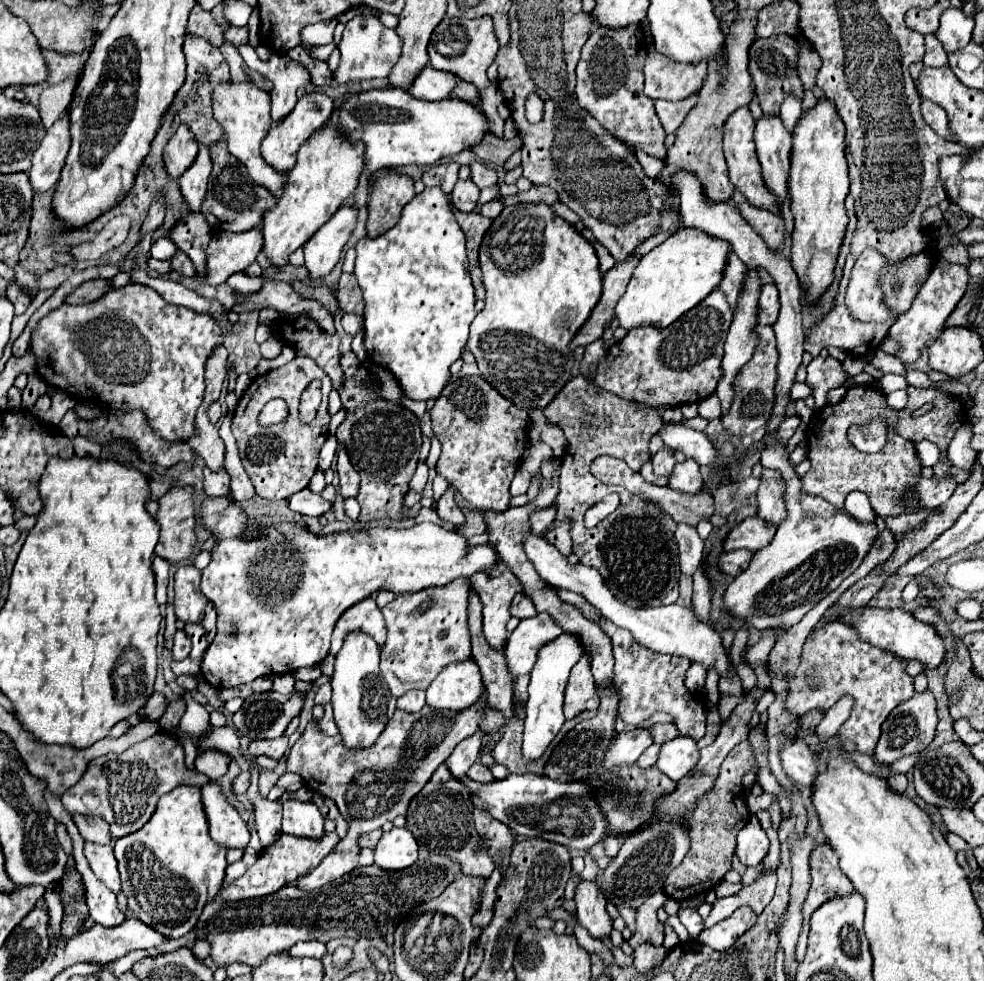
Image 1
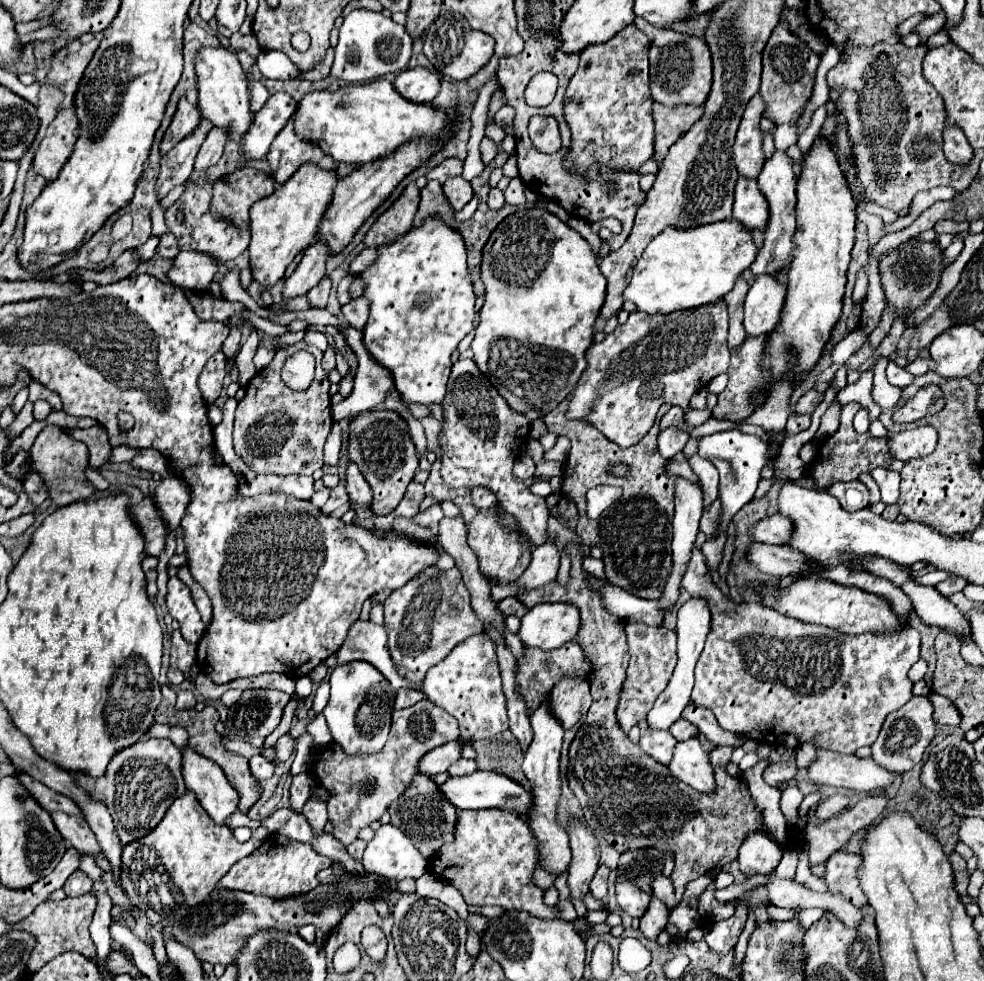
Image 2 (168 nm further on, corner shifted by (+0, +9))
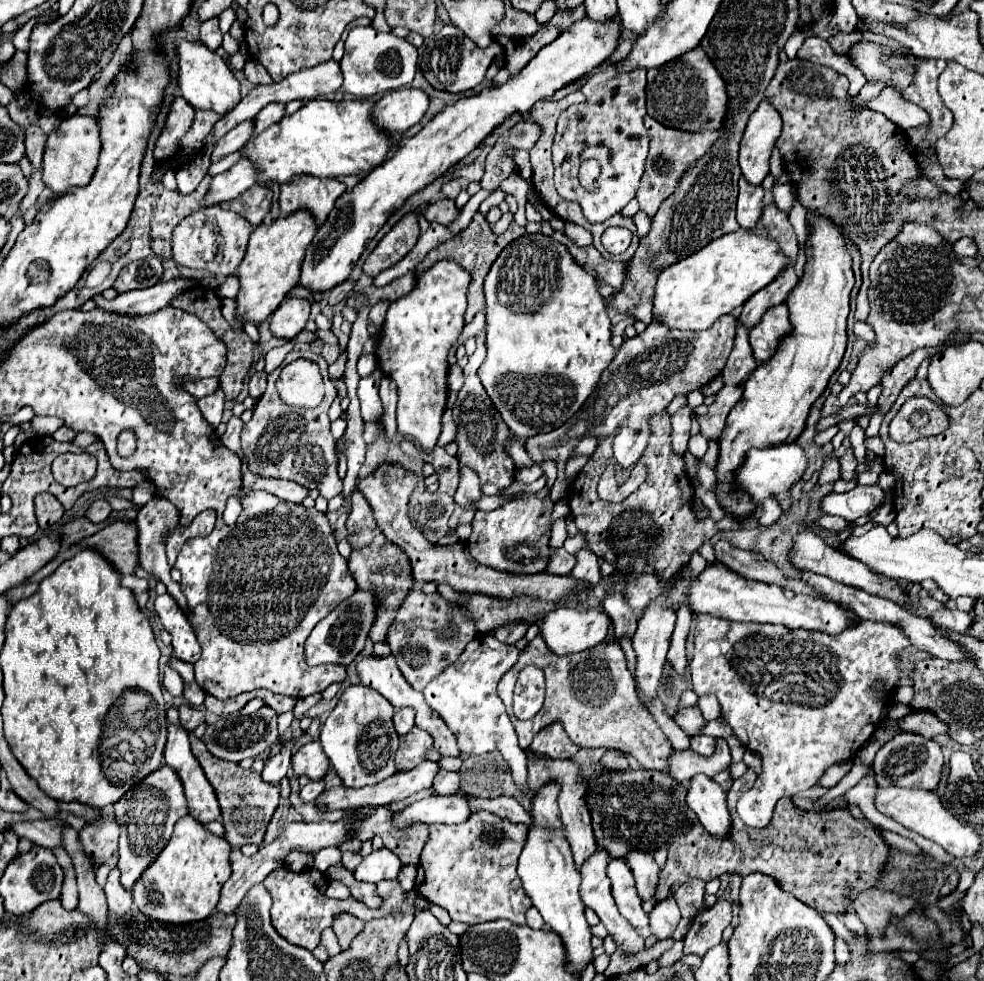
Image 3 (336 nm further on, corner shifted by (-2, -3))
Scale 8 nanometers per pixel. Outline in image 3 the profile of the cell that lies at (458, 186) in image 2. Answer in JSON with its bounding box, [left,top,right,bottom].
[424,198,452,226]

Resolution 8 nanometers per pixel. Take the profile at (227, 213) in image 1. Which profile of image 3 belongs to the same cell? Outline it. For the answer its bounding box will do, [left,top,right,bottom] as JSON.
[220,184,273,226]

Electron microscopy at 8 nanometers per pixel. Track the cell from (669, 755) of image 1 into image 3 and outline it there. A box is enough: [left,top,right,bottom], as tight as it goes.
[686,774,732,838]

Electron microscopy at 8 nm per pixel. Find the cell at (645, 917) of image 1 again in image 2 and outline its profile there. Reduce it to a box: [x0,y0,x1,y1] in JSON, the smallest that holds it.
[616,878,650,918]

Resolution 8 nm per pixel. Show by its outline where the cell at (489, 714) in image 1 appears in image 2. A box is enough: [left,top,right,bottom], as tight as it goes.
[422,632,508,740]

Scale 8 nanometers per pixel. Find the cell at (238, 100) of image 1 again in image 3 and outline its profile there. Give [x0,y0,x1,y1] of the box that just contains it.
[174,40,240,114]

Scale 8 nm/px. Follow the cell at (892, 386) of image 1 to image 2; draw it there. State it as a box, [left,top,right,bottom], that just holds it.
[904,358,930,376]

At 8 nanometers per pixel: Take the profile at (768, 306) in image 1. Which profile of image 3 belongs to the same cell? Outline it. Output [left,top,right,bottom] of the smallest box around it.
[750,304,792,362]

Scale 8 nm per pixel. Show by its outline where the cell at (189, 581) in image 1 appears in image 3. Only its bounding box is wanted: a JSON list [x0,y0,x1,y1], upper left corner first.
[154,596,200,664]

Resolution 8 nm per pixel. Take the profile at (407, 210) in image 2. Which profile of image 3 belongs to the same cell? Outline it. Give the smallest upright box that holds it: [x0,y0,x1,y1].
[362,212,420,278]

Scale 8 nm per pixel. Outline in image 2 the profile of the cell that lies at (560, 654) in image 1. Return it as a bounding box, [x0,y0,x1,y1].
[522,696,572,874]

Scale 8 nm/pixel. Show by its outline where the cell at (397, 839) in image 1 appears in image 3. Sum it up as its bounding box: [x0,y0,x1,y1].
[354,848,402,884]

